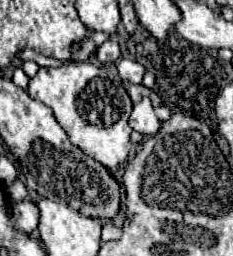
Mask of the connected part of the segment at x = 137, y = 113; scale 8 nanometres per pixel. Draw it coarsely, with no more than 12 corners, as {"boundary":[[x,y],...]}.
{"boundary":[[149,98],[133,106],[129,126],[143,136],[157,134],[161,122]]}

